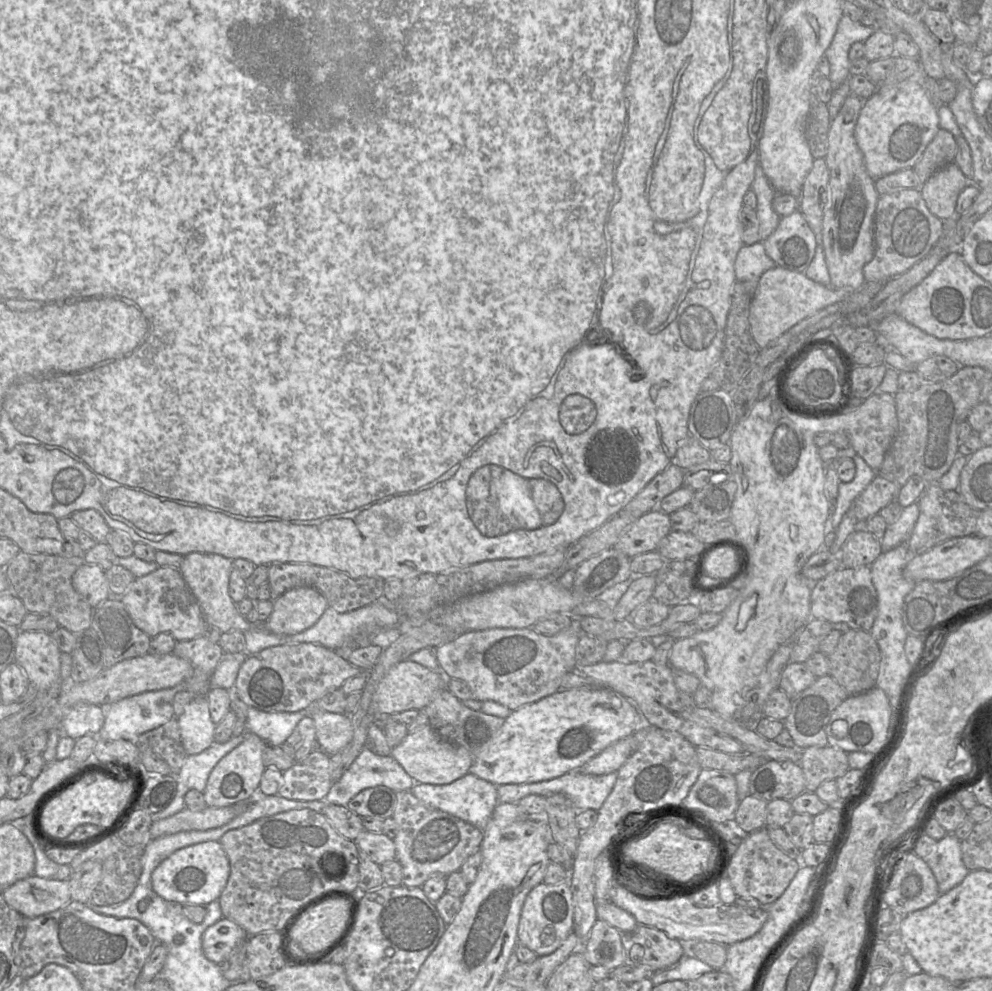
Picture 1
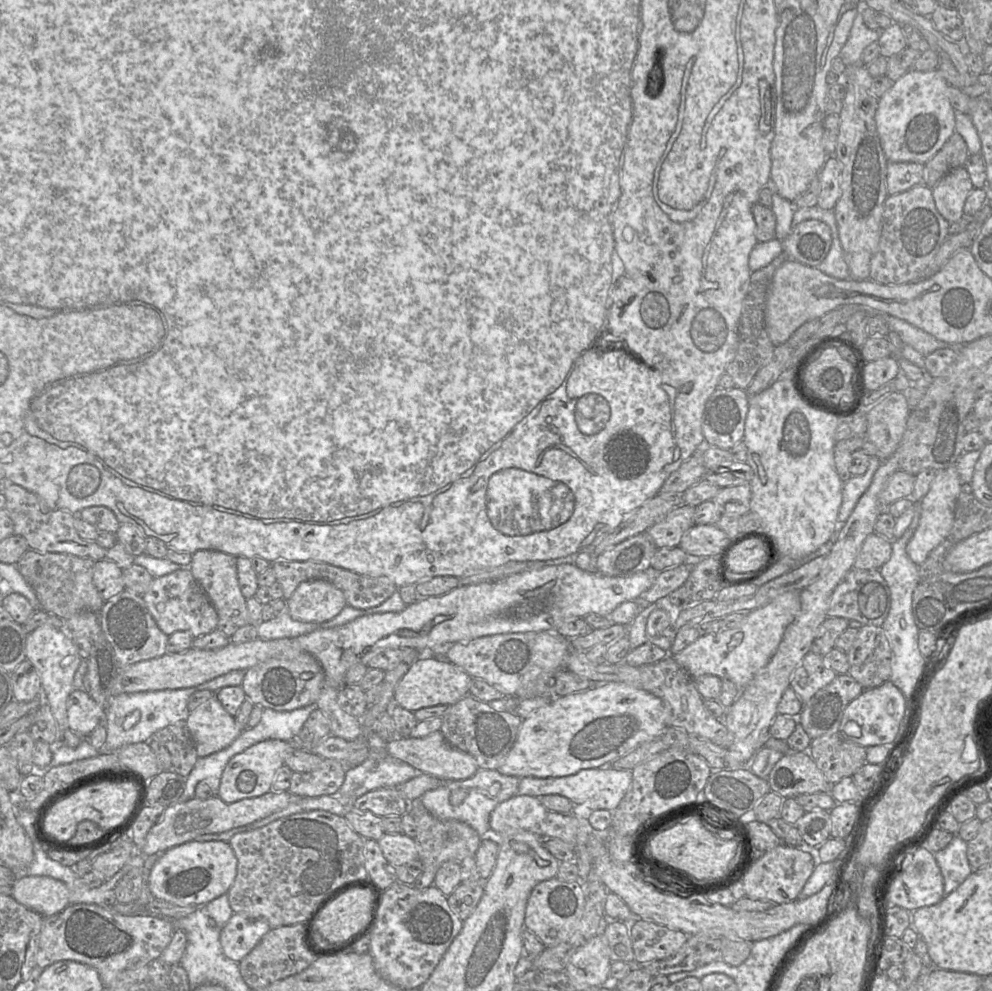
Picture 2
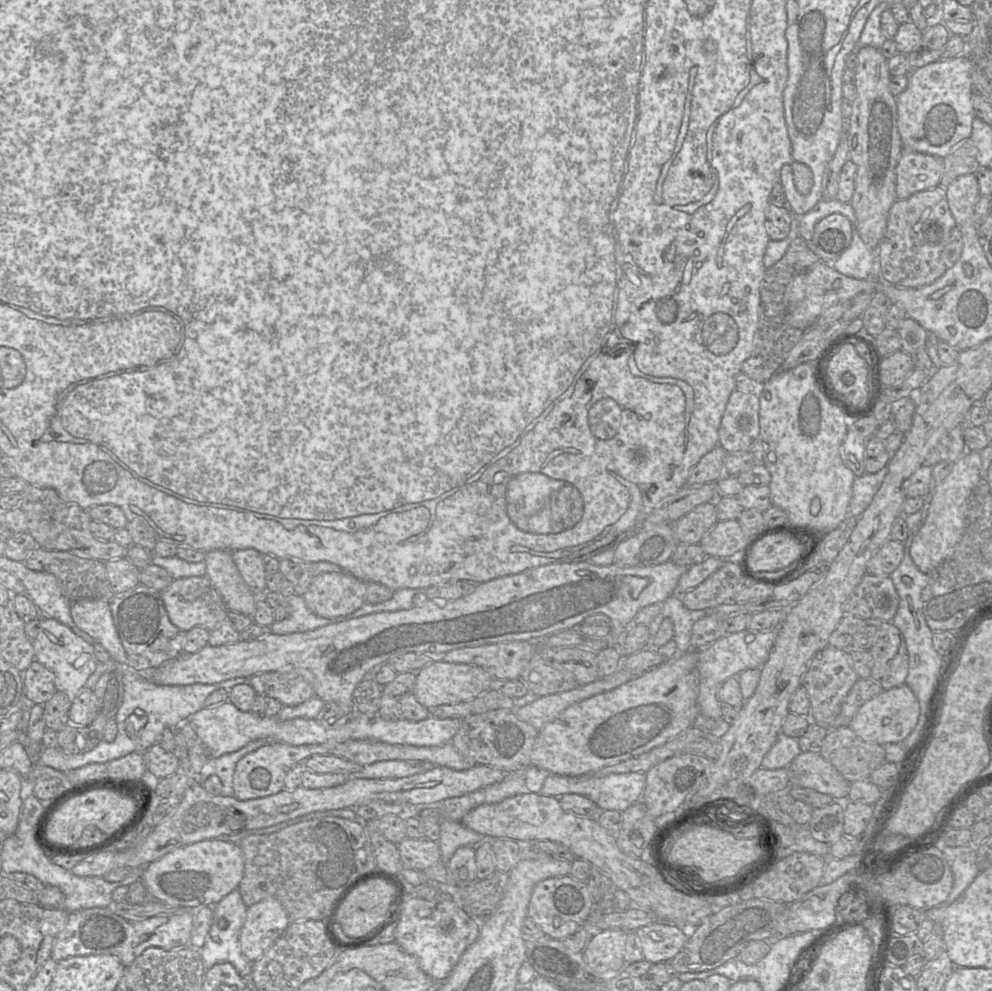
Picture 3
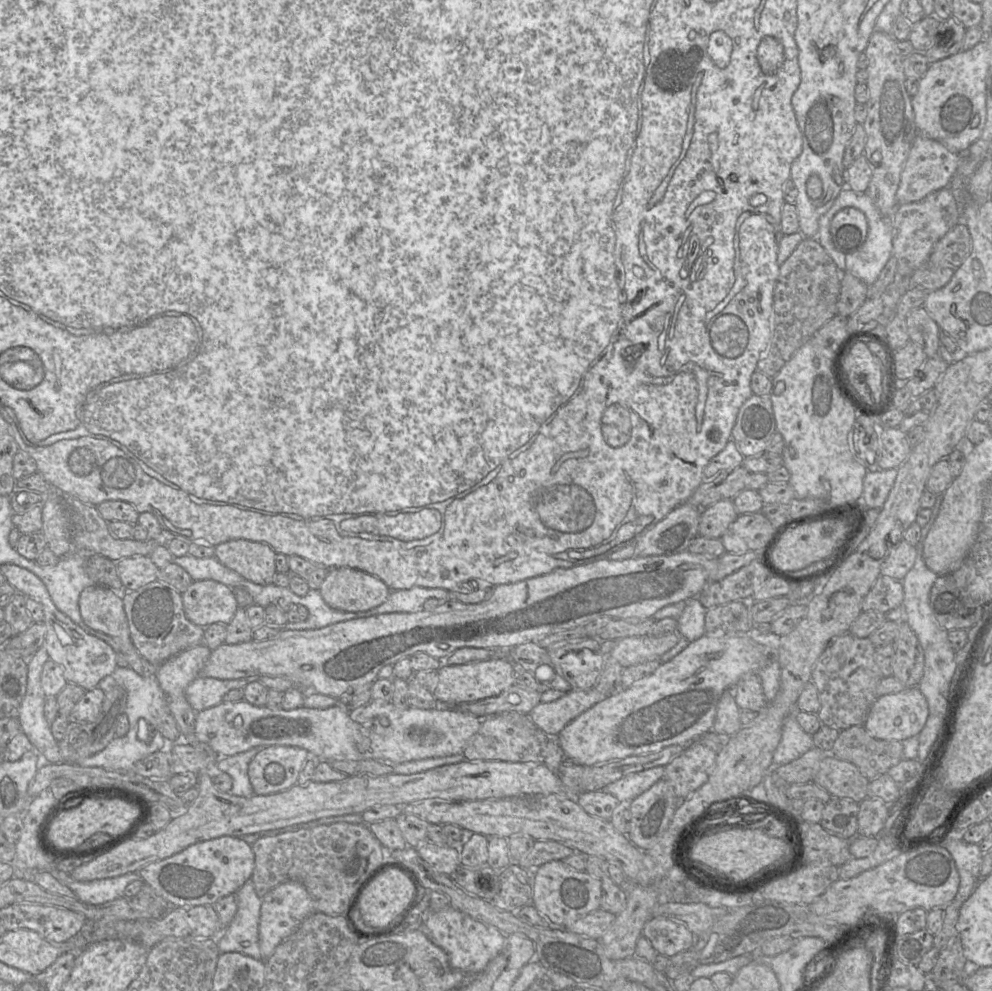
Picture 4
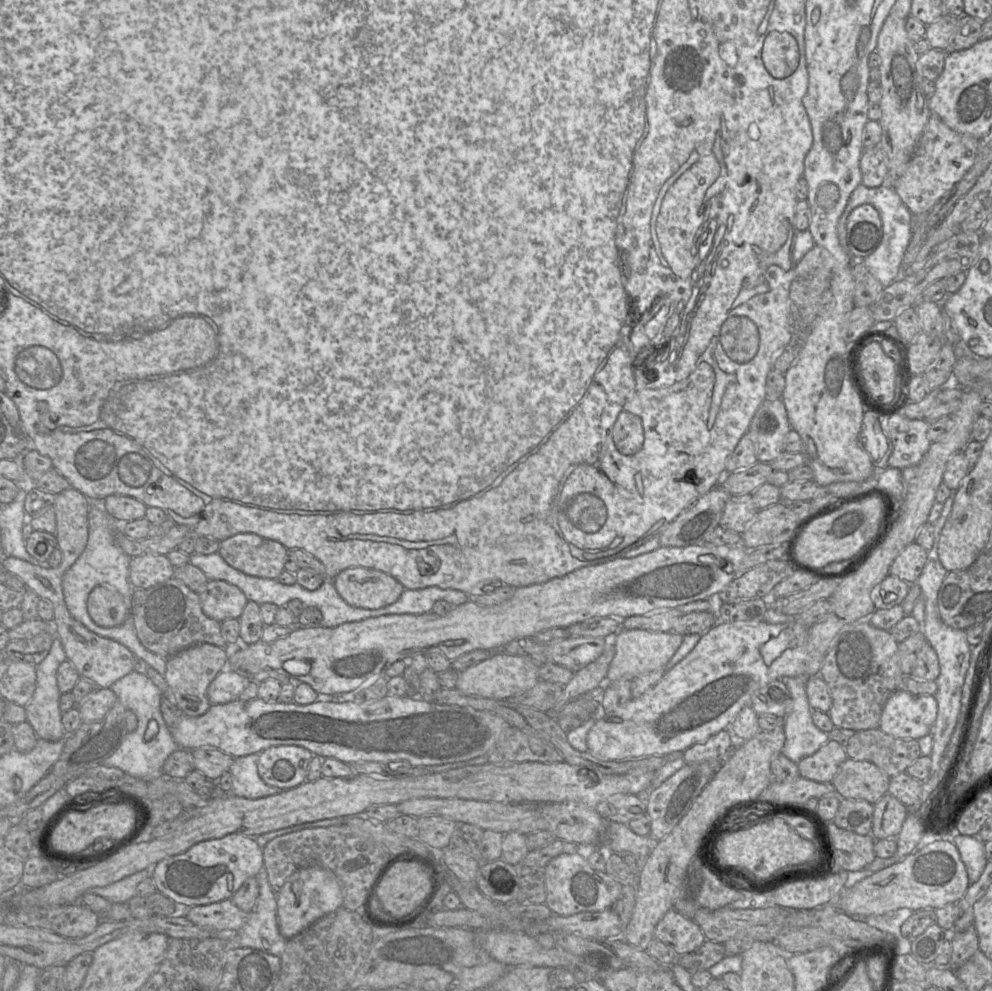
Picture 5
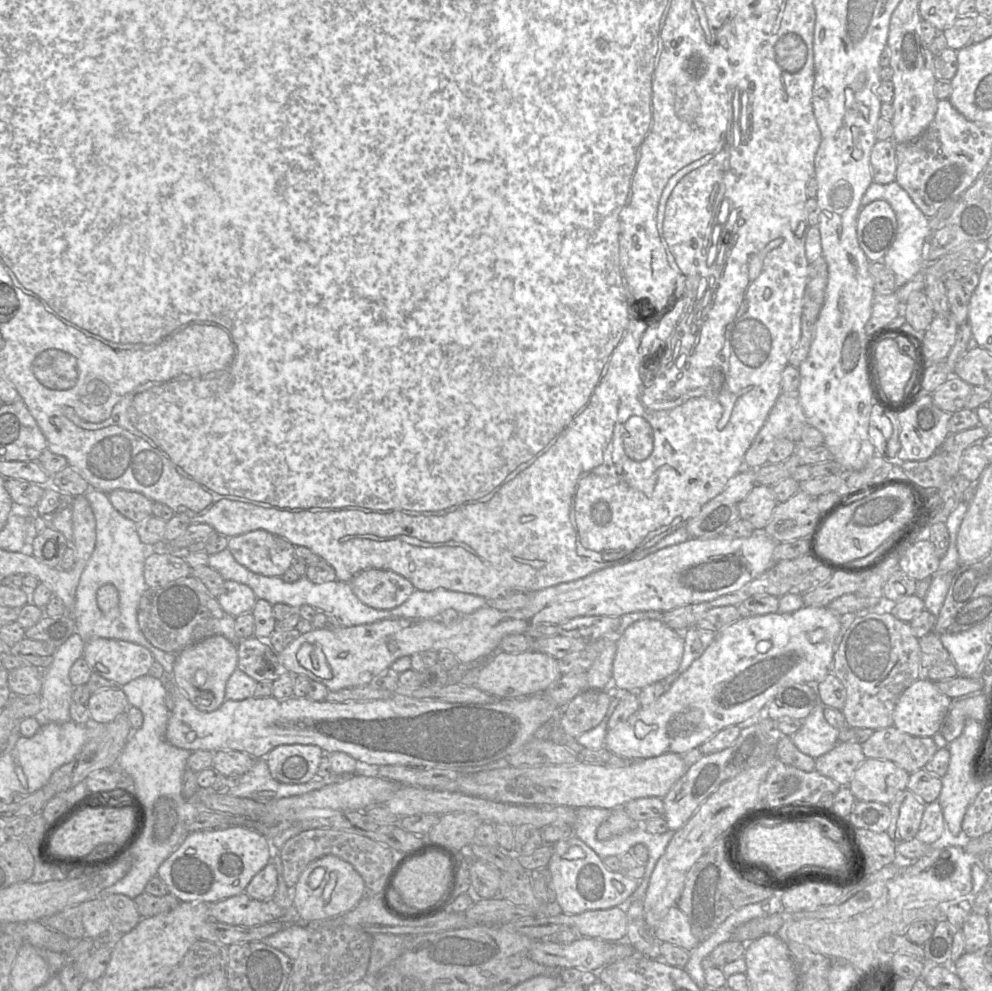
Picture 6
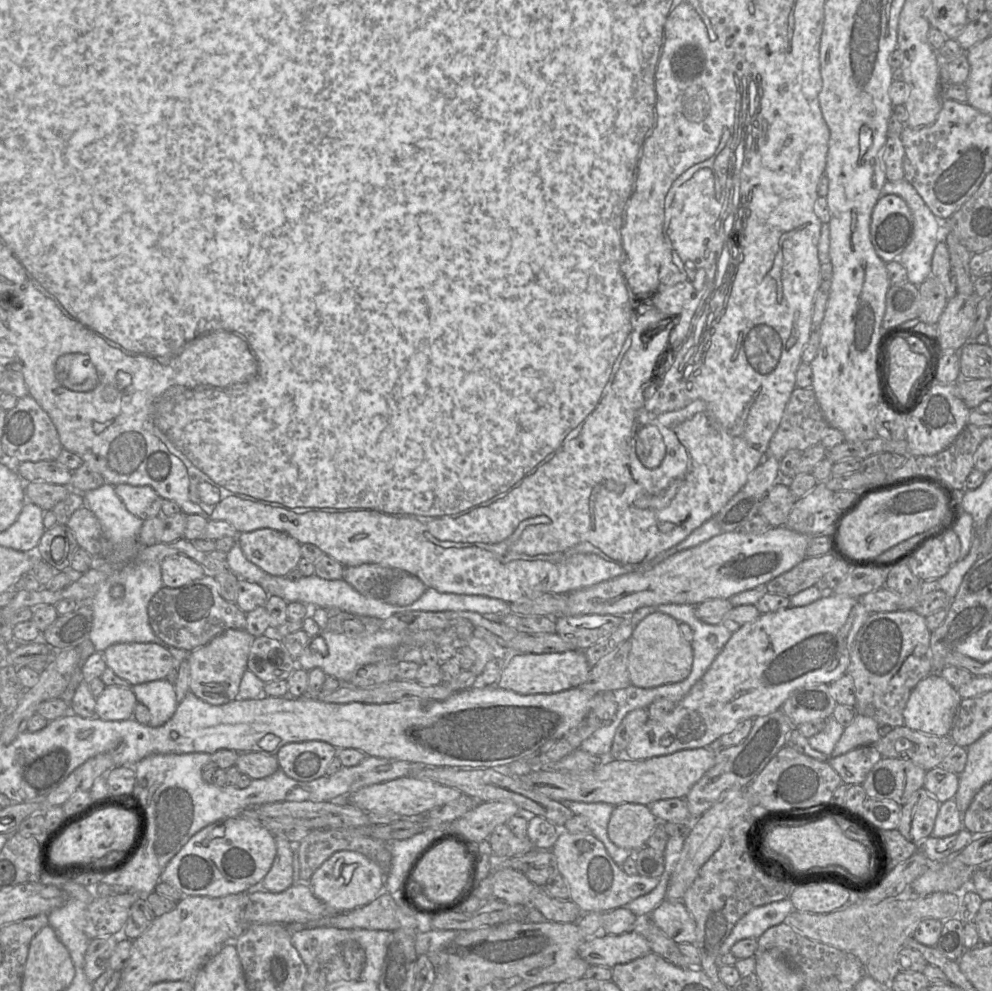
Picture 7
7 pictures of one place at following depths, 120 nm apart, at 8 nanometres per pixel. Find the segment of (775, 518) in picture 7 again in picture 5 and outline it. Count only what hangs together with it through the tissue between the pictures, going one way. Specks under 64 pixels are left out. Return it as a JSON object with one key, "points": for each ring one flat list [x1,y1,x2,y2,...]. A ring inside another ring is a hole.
{"points":[[750,493,731,496,725,504,720,526,741,534,753,521,758,511]]}

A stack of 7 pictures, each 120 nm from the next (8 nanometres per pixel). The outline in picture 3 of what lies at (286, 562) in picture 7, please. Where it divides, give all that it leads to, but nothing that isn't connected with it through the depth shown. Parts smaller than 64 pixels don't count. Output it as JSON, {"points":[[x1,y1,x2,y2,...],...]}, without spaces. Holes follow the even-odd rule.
{"points":[[246,548,235,550,231,555,250,590,261,597,267,591,263,553,253,548]]}

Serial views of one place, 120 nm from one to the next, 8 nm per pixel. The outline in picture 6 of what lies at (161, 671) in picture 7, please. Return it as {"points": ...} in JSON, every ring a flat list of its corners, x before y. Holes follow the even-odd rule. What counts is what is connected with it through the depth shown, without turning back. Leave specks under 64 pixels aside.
{"points":[[107,638,86,642,82,657,92,673,120,685,148,675,156,661,152,653,141,645]]}

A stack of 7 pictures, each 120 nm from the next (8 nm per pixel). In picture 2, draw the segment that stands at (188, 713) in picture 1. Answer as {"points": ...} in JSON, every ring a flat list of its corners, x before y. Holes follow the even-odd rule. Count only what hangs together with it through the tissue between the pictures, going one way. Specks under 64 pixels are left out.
{"points":[[216,696,190,711,186,724,198,757,205,757,228,747,244,730]]}

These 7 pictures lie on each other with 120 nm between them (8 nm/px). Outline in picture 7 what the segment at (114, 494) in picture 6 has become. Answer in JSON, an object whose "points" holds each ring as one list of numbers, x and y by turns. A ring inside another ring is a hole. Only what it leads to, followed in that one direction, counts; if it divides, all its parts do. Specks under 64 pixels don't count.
{"points":[[118,484,114,489,127,510,142,520,161,514,163,498,152,487]]}

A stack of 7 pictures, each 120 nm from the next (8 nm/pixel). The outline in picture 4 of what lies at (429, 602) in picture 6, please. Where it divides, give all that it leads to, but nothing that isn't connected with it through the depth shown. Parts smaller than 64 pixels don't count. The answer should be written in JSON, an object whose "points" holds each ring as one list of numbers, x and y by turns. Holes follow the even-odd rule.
{"points":[[425,587,394,589,384,603,365,613,416,613,423,611,423,604,429,598,450,600,450,592,445,589]]}

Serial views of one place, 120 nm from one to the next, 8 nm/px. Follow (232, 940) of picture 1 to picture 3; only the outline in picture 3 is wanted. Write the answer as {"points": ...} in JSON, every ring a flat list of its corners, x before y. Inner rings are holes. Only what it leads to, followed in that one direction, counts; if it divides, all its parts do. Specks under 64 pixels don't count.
{"points":[[268,897,249,906,239,935,242,954,250,962,259,959,290,923,286,910,276,898]]}

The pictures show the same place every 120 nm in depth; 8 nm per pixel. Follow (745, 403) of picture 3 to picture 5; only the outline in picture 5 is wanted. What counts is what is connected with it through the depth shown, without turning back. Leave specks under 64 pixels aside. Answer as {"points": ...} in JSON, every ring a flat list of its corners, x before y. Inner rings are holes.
{"points":[[766,398,756,410,748,429,757,460,770,463,783,452,784,438,790,430,783,400]]}

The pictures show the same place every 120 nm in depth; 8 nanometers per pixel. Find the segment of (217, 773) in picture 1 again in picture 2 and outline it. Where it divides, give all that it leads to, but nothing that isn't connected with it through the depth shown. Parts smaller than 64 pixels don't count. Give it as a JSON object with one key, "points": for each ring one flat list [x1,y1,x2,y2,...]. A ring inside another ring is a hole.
{"points":[[264,740,262,742,259,742,257,744,254,744,253,746,247,748,245,751,239,753,239,754,236,754,235,756,233,756,227,763,223,773,222,773,222,776,221,776,221,781,220,781,220,786,219,786,219,789,218,789,218,793,217,793,217,796,223,800,224,802,226,803,234,803,236,801,239,801,239,800,242,800,242,799,247,799,247,798,253,798,253,797,259,797,259,796,262,796,268,792,270,792,271,790,271,785,272,785,272,782,274,780,274,777,275,777,275,774,276,772,278,771,278,769,280,769,284,764,284,761,285,761,285,758,287,757,287,755,292,752,292,750,294,750,294,748,300,748,300,747,295,747,295,741,293,742,287,742,287,741,282,741,282,740]]}

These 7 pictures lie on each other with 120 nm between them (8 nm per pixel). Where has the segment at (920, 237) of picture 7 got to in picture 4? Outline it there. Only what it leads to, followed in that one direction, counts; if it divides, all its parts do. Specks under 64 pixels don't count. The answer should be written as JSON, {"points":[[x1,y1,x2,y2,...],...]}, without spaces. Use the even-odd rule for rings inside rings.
{"points":[[849,188,842,189,830,209,824,213,819,220,816,239,826,251,833,250,829,236,830,219,834,214,846,207,854,207,864,213,868,222,868,233,864,243,857,251,845,255,845,270,862,280,865,284,871,285,877,280,883,267,893,256,893,233,890,218,878,210,866,192,854,191]]}

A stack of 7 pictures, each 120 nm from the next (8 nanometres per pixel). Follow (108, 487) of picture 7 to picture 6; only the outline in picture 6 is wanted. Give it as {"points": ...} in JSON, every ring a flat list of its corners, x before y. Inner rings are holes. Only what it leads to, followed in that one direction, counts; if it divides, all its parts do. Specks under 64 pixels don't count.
{"points":[[89,489,85,493,96,521,96,544,76,590,73,614,76,631,85,643,95,638,107,638,141,645,152,653,166,674,172,674,177,654,164,652,153,646,140,630,138,623,139,601,149,588,144,579,144,562,148,551,154,551,154,548,142,543,137,524,114,508,108,494,95,489],[104,584,114,585,119,594,118,608,110,610,107,614,103,613,97,604,97,591]]}

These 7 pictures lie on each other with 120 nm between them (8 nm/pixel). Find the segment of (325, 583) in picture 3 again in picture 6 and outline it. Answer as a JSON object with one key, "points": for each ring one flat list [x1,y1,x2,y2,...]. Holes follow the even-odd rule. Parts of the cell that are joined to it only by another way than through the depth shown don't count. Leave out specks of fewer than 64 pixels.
{"points":[[366,569,349,583,360,601,375,609,398,607,415,591,411,581,392,570]]}

